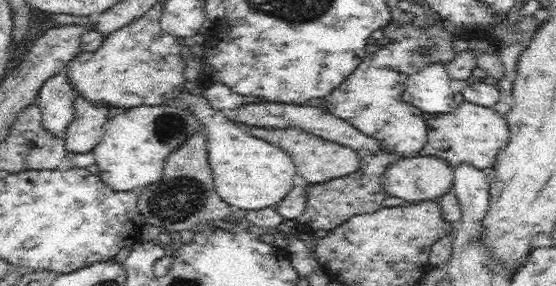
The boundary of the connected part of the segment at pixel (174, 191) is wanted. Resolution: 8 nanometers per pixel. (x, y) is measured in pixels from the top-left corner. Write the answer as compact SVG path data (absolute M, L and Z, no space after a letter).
M203 126L172 152L164 164L162 177L152 186L144 186L138 196L137 208L145 222L160 230L178 231L189 235L189 229L200 222L225 220L229 216L229 206L216 191L214 178L208 161L206 133Z

